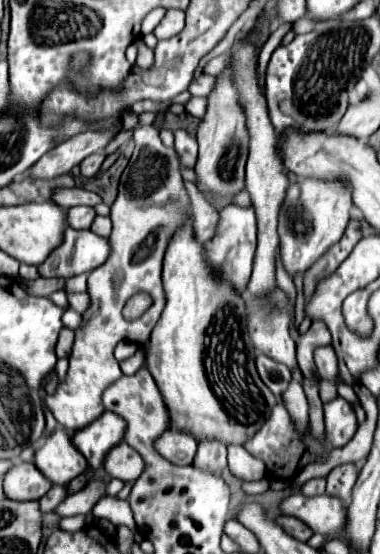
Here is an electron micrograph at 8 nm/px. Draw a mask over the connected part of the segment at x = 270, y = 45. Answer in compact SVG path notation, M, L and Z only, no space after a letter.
M282 24L274 33L271 34L269 39L263 45L260 56L258 58L258 78L260 80L260 86L264 90L265 94L265 72L267 64L274 50L280 45L282 38L291 30L292 24Z

